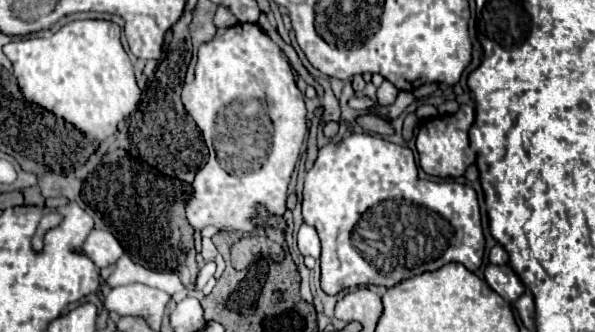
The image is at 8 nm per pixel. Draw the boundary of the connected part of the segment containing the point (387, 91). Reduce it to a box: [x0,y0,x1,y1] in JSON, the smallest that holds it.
[376,80,398,106]

